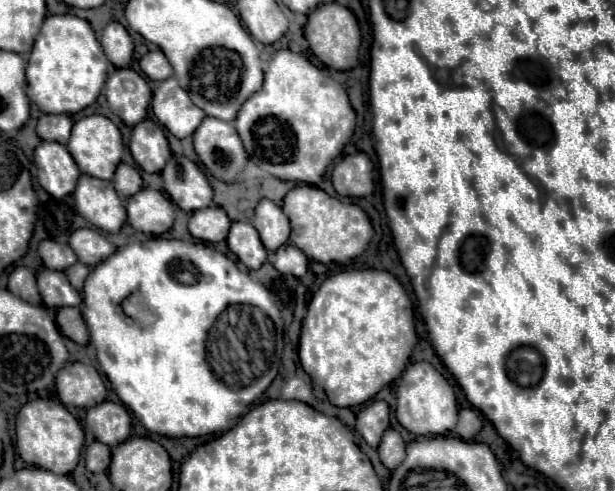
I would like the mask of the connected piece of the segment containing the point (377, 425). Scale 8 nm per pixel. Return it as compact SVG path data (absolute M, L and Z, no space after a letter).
M375 400L365 408L361 408L357 414L355 430L373 448L377 448L381 434L387 430L387 426L389 426L389 406L385 400Z

